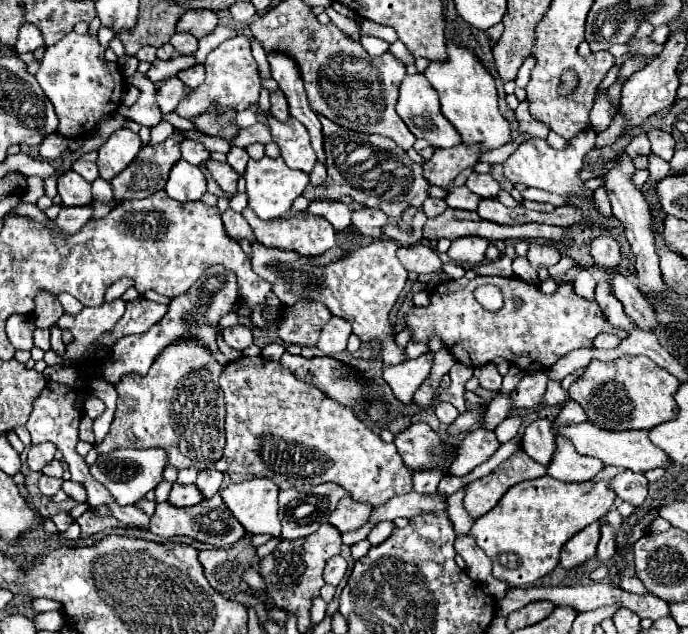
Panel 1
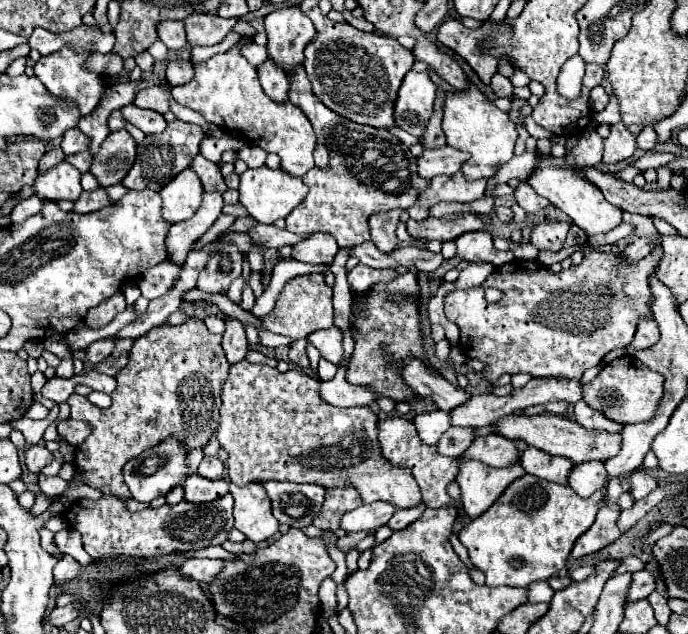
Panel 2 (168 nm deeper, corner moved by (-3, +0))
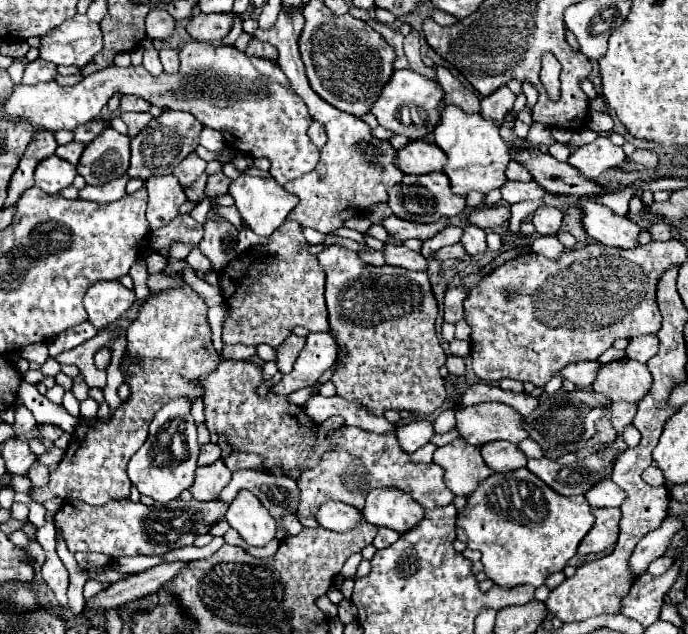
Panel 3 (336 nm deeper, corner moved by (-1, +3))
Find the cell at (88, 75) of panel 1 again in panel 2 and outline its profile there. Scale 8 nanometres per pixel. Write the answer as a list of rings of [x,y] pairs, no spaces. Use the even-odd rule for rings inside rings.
[[[63,48],[63,52],[41,56],[39,62],[35,62],[35,66],[33,66],[35,76],[45,84],[45,88],[49,92],[53,92],[53,96],[73,100],[79,106],[81,116],[91,114],[95,110],[95,106],[99,104],[99,100],[103,98],[103,94],[105,94],[105,82],[103,82],[103,78],[99,74],[85,72],[85,68],[83,68],[85,60],[87,60],[87,56],[75,54],[75,52],[69,52],[69,48]]]

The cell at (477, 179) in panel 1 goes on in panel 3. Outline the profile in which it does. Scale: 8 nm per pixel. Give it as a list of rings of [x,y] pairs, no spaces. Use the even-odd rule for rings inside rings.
[[[427,173],[427,175],[405,175],[405,179],[389,189],[389,207],[393,215],[415,221],[415,223],[433,223],[441,217],[455,217],[465,211],[465,197],[457,197],[449,189],[449,177],[445,173]]]

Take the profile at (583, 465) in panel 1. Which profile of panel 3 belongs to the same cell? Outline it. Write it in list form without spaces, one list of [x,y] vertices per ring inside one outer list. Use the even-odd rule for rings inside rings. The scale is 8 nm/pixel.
[[[605,477],[585,493],[591,507],[619,507],[625,501],[625,491],[611,479]]]

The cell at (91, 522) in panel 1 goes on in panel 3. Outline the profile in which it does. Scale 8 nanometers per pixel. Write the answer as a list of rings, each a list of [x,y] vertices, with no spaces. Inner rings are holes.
[[[69,499],[57,511],[55,523],[63,531],[63,539],[71,553],[75,551],[97,551],[117,557],[123,555],[163,555],[187,545],[193,545],[197,535],[209,533],[209,529],[225,517],[229,503],[225,501],[181,501],[173,499],[165,505],[155,503],[151,507],[143,503],[133,503],[131,499],[109,501],[101,507],[89,505],[85,501]]]

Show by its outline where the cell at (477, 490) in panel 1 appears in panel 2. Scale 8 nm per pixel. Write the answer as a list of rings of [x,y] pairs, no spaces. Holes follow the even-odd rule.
[[[459,456],[457,484],[461,488],[463,510],[467,516],[481,516],[519,476],[523,476],[521,464],[513,464],[511,468],[491,468],[483,462],[463,460],[463,456]]]

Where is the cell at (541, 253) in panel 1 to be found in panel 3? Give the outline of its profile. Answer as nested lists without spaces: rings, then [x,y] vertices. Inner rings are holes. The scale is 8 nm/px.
[[[539,207],[533,213],[533,225],[535,231],[541,235],[557,235],[561,231],[561,221],[563,221],[563,213],[555,207]]]

